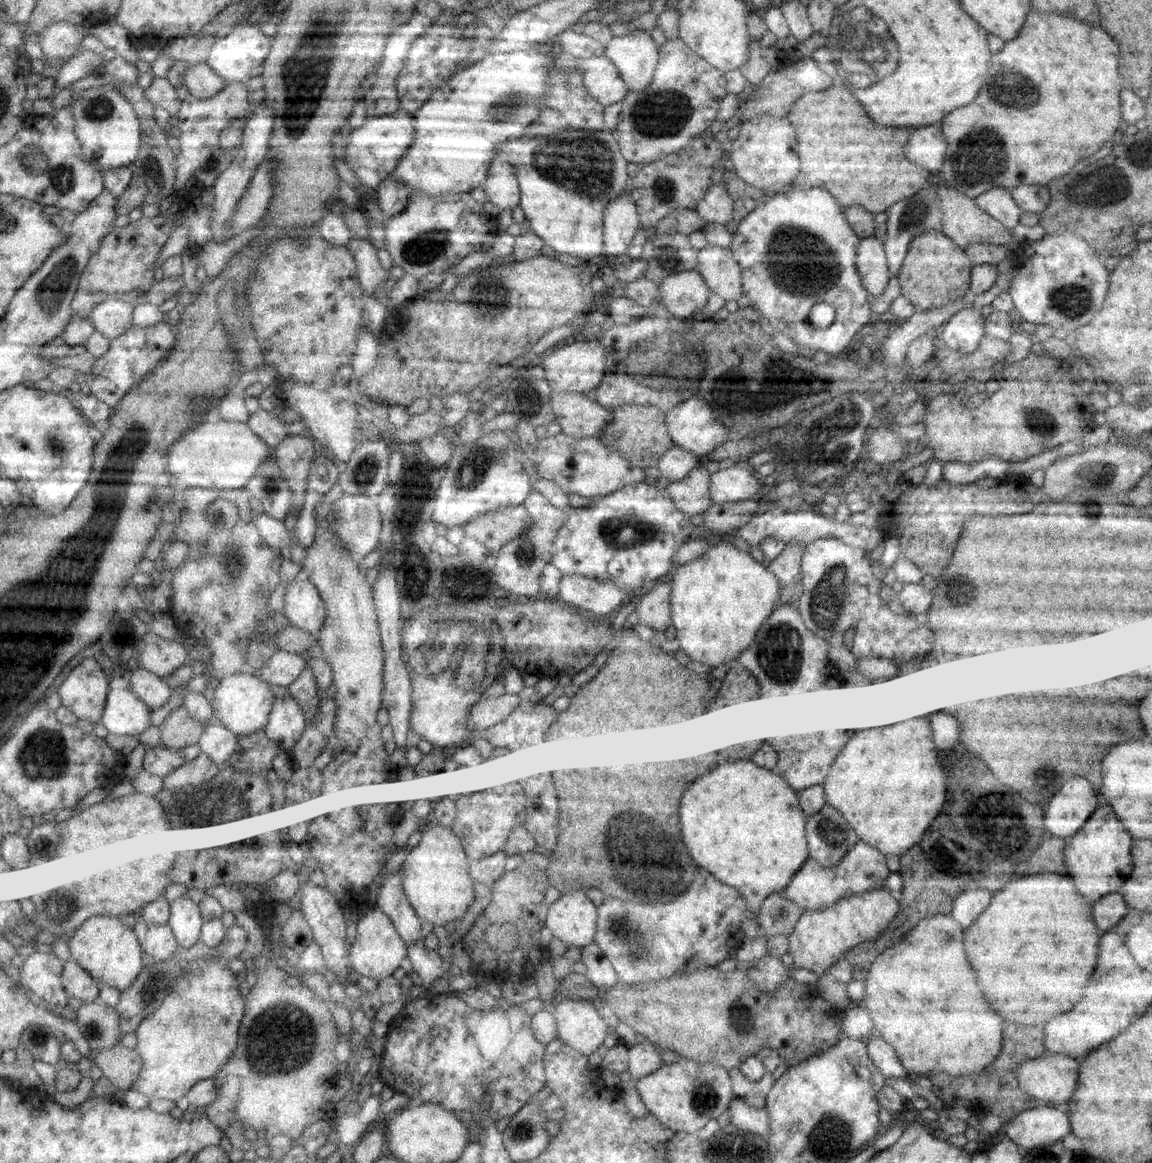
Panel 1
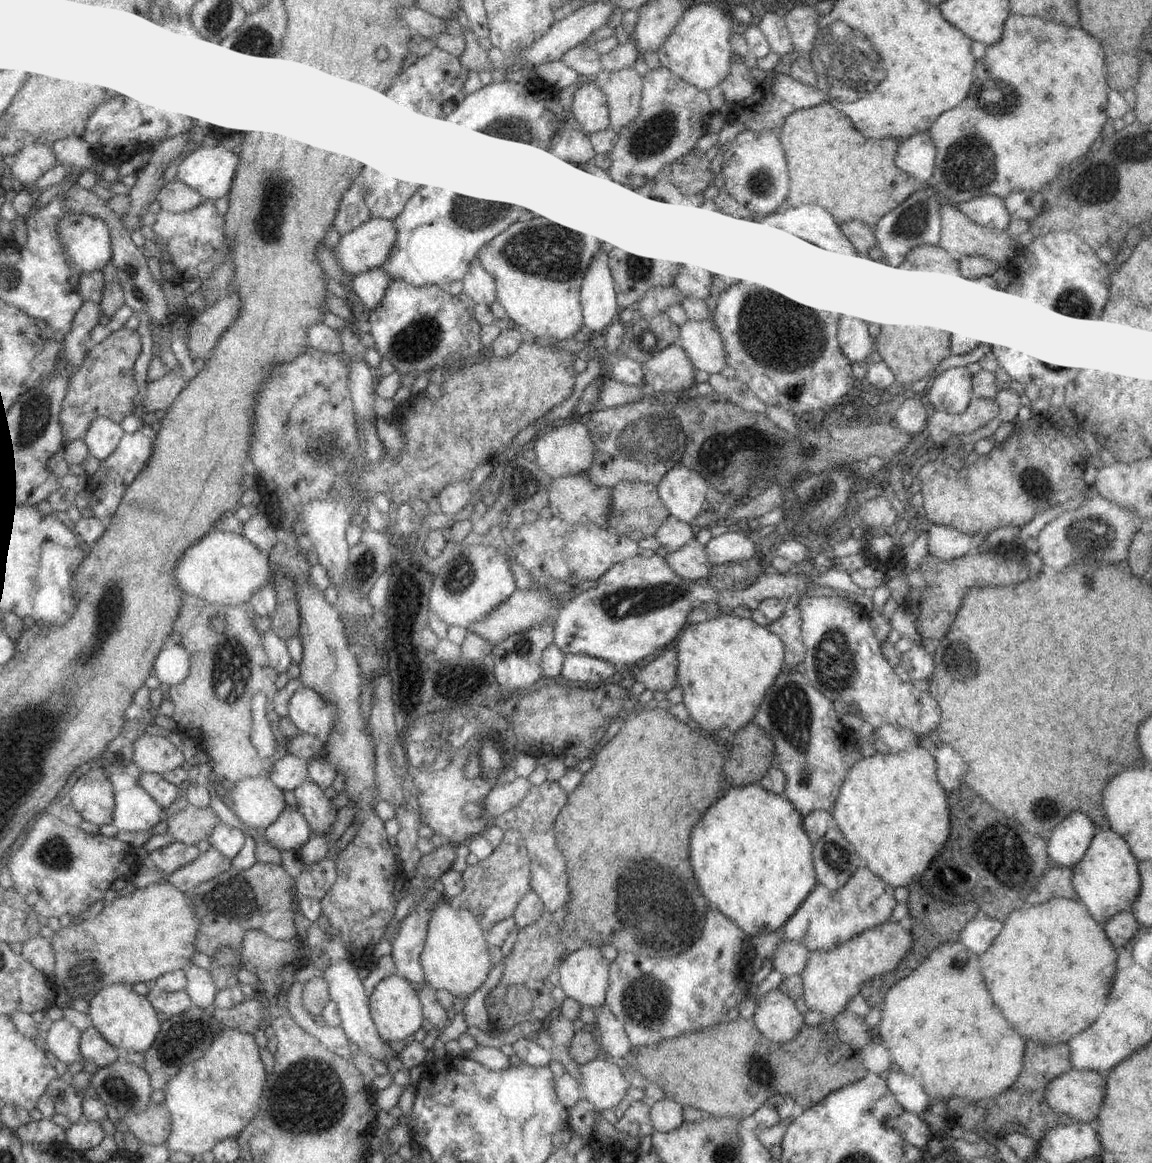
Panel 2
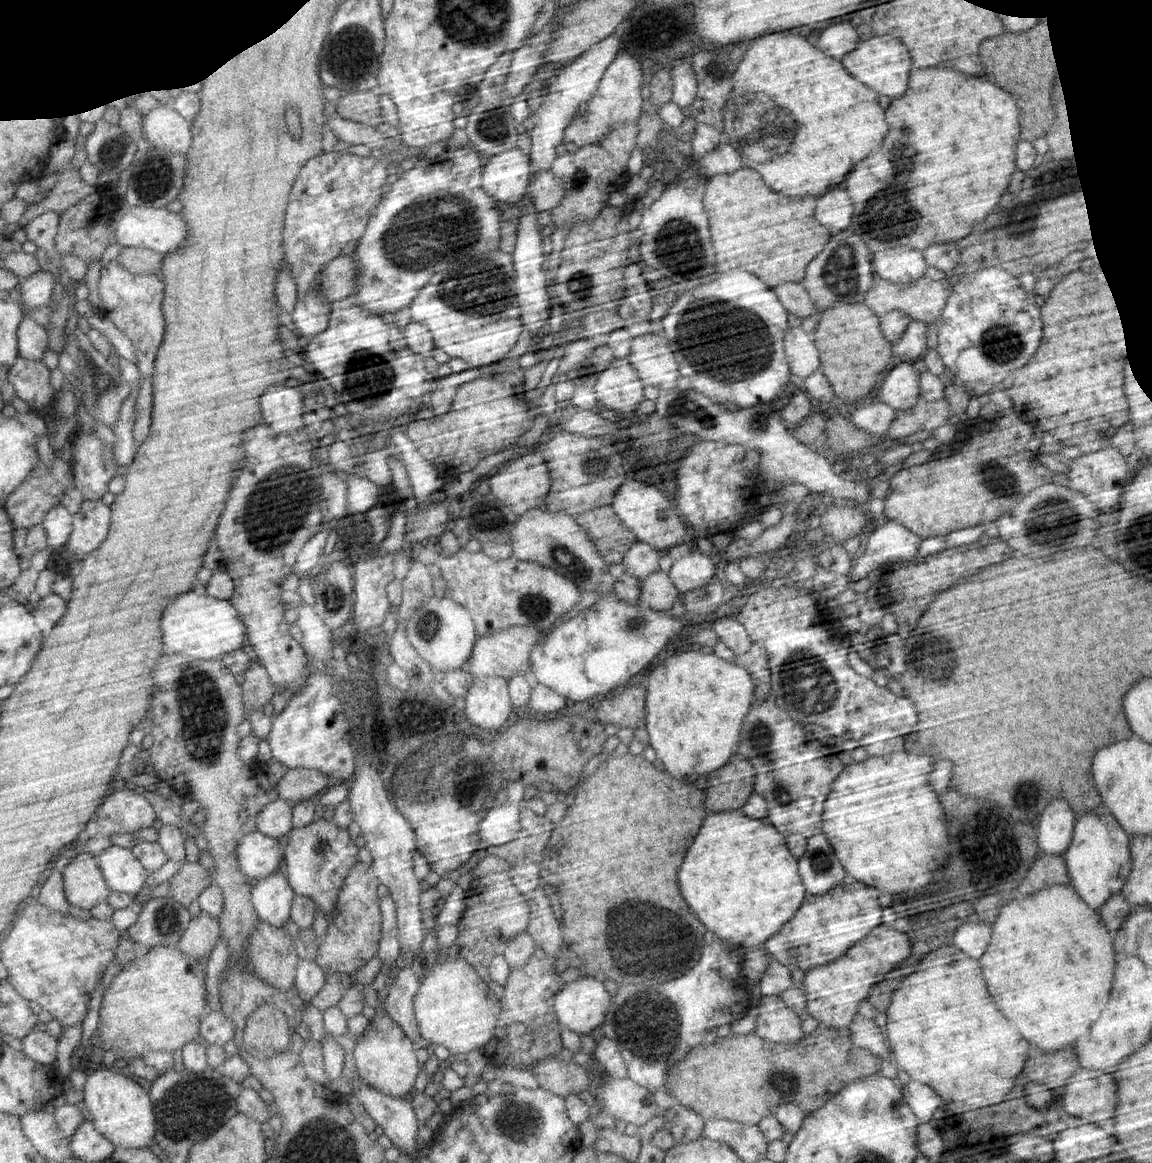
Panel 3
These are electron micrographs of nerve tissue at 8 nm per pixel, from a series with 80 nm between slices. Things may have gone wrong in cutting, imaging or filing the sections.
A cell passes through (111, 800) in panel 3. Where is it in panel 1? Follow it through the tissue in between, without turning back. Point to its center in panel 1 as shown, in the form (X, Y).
(158, 656)

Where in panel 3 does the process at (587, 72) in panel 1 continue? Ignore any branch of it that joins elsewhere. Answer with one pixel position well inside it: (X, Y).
(506, 177)

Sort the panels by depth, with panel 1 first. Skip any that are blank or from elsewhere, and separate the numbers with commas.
1, 2, 3

